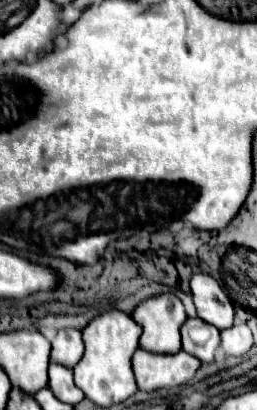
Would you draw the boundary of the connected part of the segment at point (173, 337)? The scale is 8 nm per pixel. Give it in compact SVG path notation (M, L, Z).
M151 296L137 304L131 316L143 326L139 344L145 346L145 350L153 350L155 354L173 354L181 350L179 328L187 320L187 314L177 296Z

